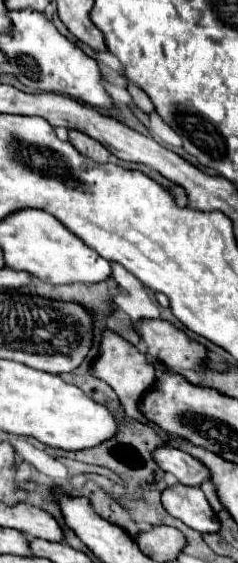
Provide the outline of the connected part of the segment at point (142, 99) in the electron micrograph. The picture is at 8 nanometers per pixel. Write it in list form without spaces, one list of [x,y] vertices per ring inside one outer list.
[[[129,84],[127,86],[127,90],[129,90],[129,94],[131,94],[131,98],[133,98],[133,102],[143,110],[143,112],[153,112],[153,104],[151,104],[151,100],[149,100],[149,96],[139,88],[139,86],[135,86],[135,84]]]

